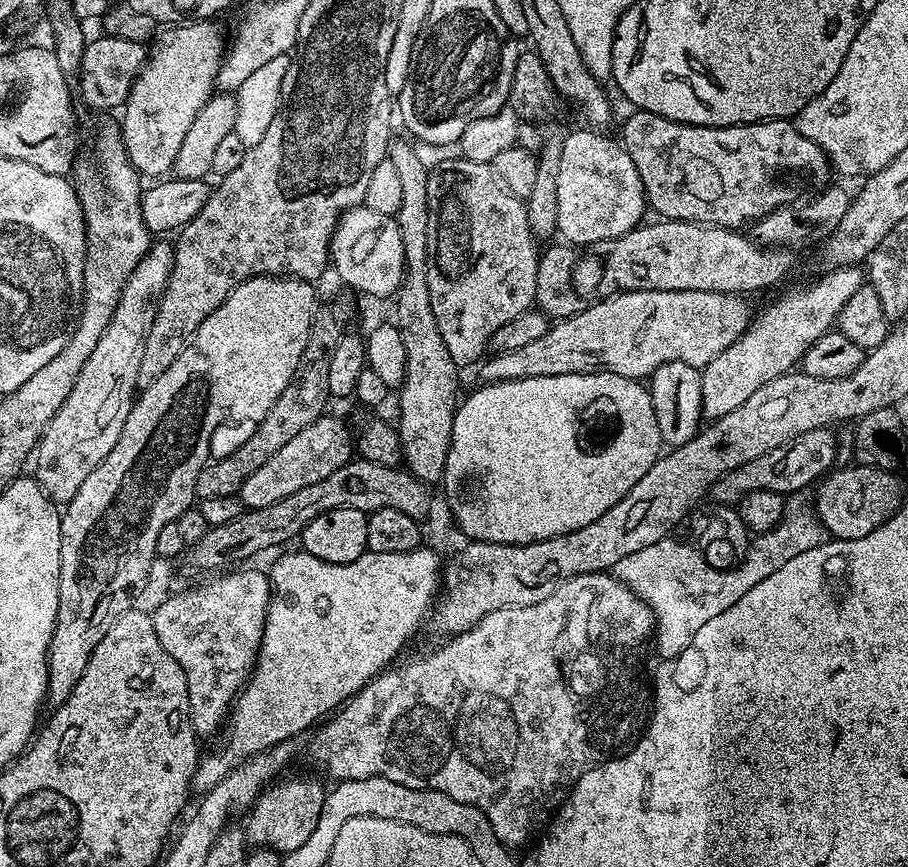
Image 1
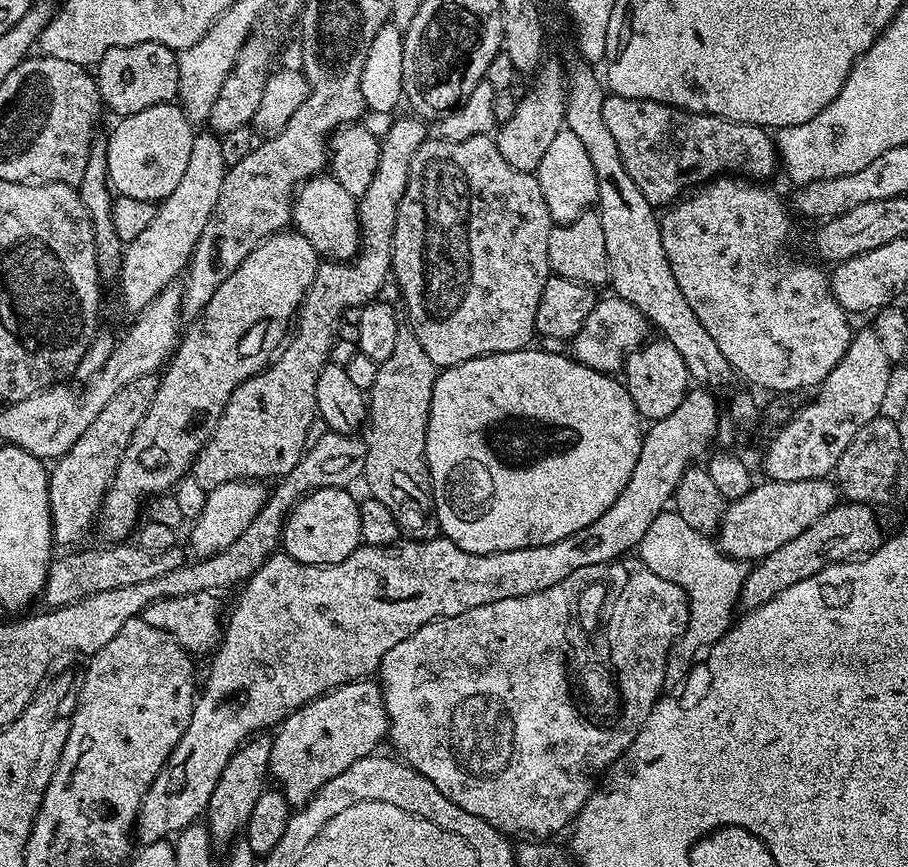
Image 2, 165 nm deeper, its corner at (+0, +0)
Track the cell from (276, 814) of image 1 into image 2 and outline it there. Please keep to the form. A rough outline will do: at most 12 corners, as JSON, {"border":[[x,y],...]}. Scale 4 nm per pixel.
{"border":[[372,678],[302,705],[268,775],[293,809],[385,743]]}

